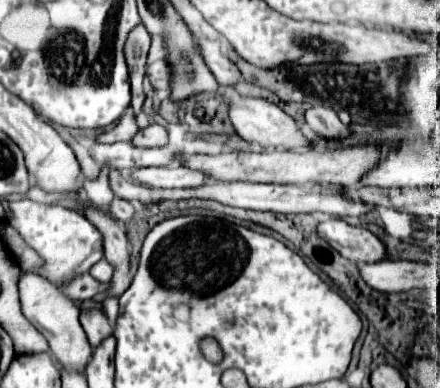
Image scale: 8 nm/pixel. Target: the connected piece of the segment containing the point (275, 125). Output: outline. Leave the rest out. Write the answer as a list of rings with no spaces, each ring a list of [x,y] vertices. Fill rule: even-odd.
[[[234,96],[230,100],[228,118],[236,130],[236,134],[248,142],[260,142],[260,146],[284,146],[286,150],[300,150],[308,148],[310,140],[298,130],[296,122],[284,114],[276,104],[264,100],[264,98],[250,98],[250,96]]]

